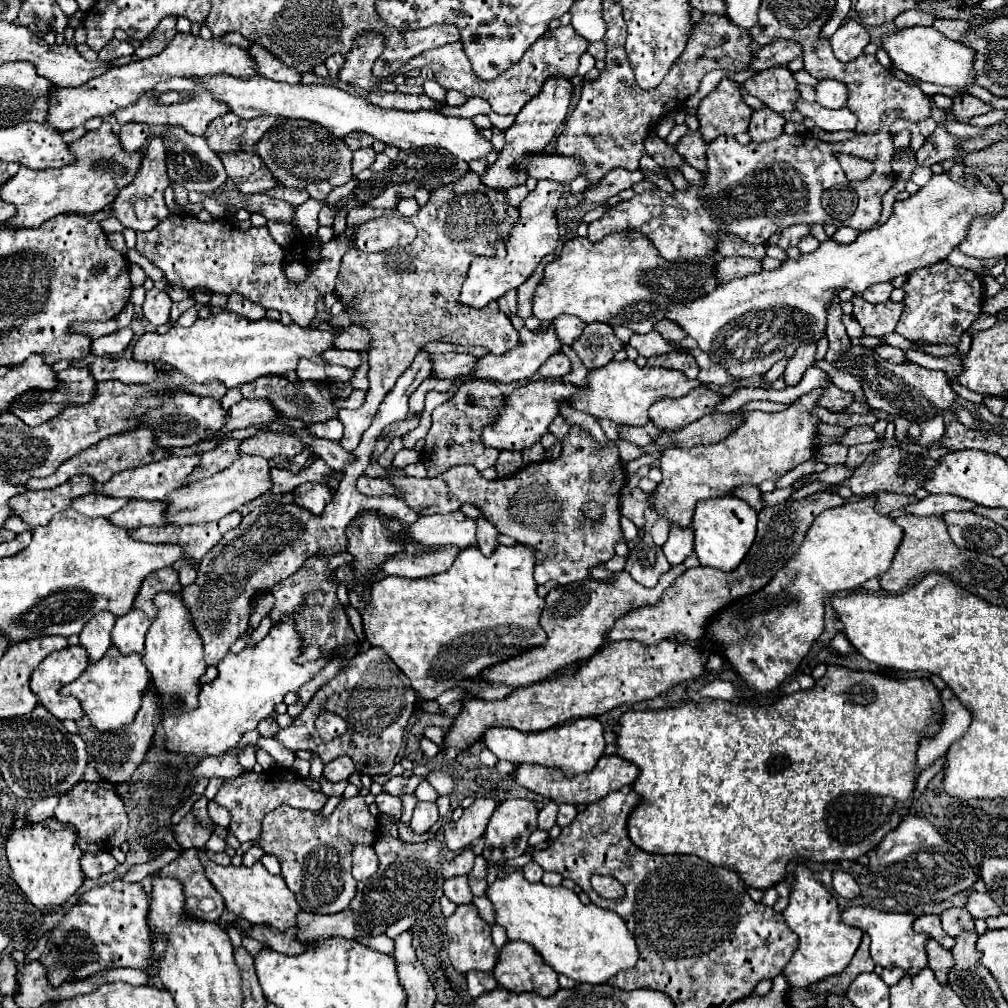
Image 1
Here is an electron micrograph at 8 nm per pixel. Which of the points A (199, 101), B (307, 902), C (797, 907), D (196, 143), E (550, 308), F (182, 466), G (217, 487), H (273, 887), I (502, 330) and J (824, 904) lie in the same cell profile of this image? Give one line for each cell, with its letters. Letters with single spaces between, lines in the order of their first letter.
A
B
C J
D
E
F
G
H
I

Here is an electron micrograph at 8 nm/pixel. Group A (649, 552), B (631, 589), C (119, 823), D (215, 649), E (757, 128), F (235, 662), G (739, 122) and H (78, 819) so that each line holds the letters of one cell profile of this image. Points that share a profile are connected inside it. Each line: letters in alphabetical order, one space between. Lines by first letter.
A
B
C H
D
E
F
G

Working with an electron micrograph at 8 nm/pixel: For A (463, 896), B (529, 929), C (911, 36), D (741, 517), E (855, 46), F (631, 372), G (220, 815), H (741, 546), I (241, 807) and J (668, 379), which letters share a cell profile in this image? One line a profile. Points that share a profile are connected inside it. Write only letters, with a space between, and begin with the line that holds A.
A
B
C
D H
E
F J
G
I

